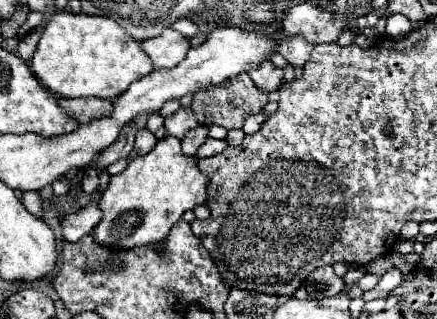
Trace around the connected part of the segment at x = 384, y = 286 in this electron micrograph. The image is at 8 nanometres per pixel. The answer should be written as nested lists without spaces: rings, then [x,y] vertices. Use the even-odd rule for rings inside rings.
[[[390,268],[390,270],[384,272],[382,280],[378,282],[378,286],[372,288],[372,290],[368,290],[368,292],[364,292],[362,298],[364,298],[366,302],[370,302],[370,300],[374,300],[374,298],[386,298],[396,286],[400,286],[400,282],[402,282],[400,270],[398,270],[398,268]]]

